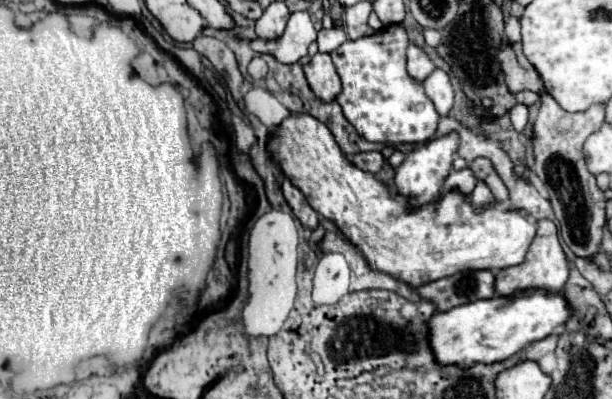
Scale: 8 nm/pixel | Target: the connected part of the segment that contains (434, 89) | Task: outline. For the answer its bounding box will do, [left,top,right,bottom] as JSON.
[423,68,453,116]

